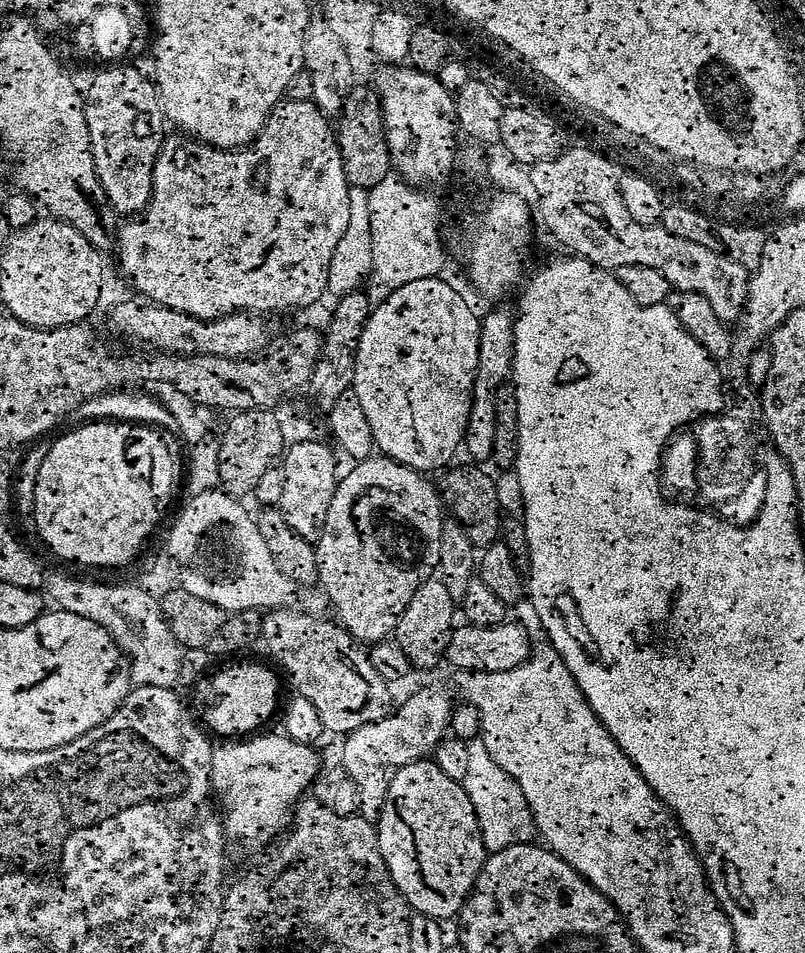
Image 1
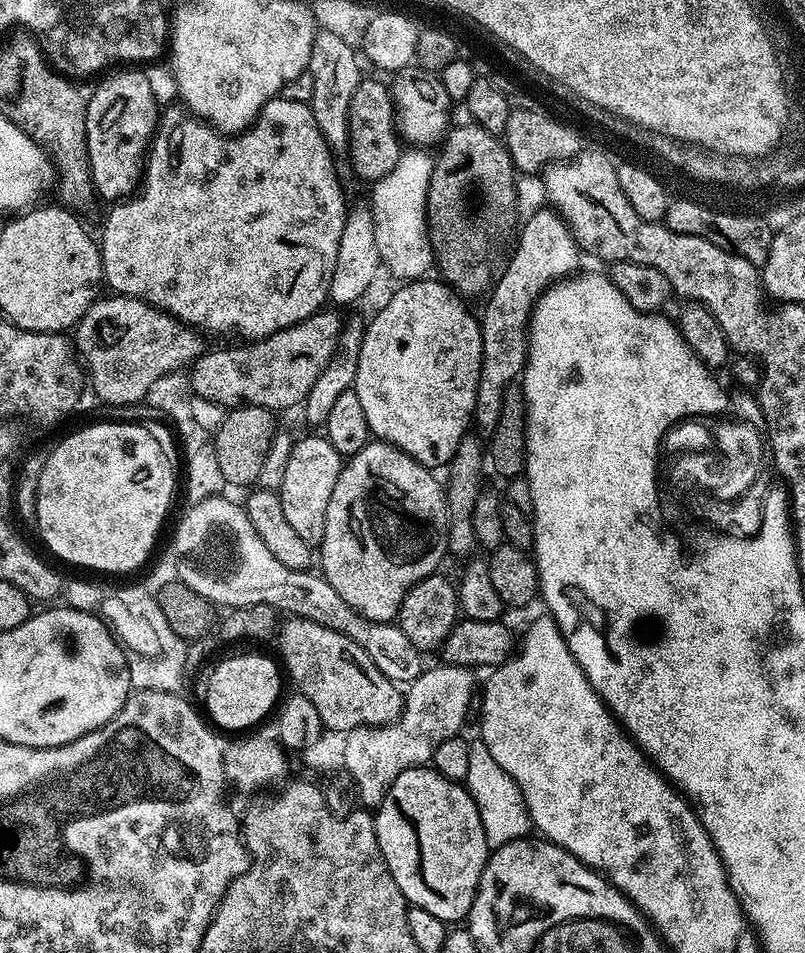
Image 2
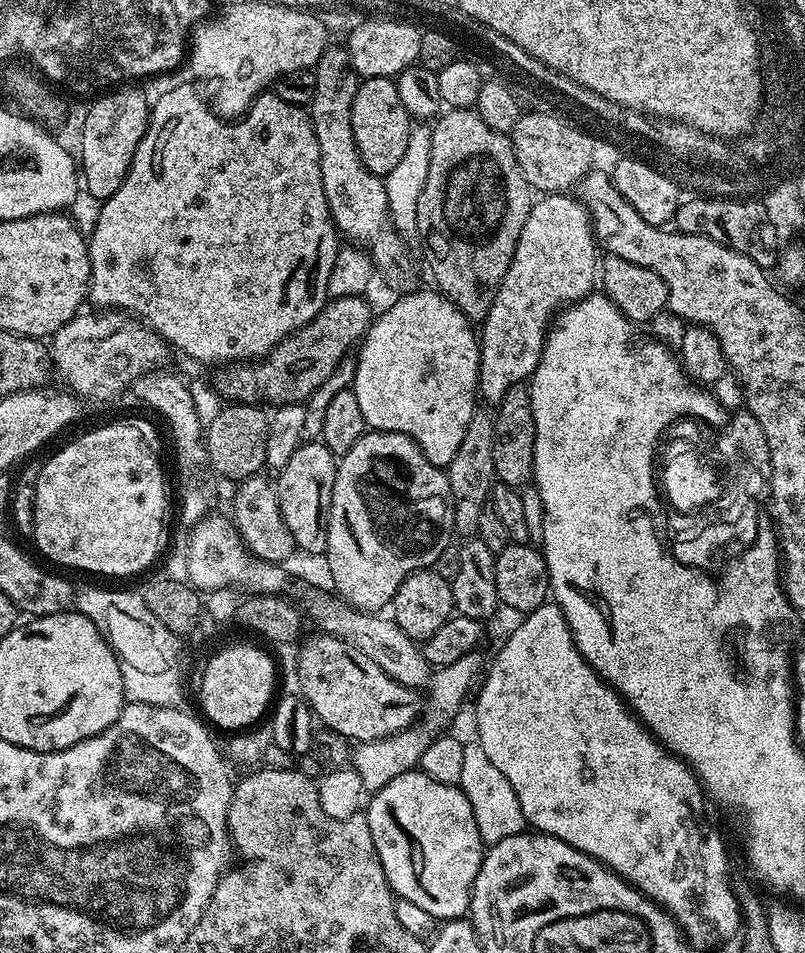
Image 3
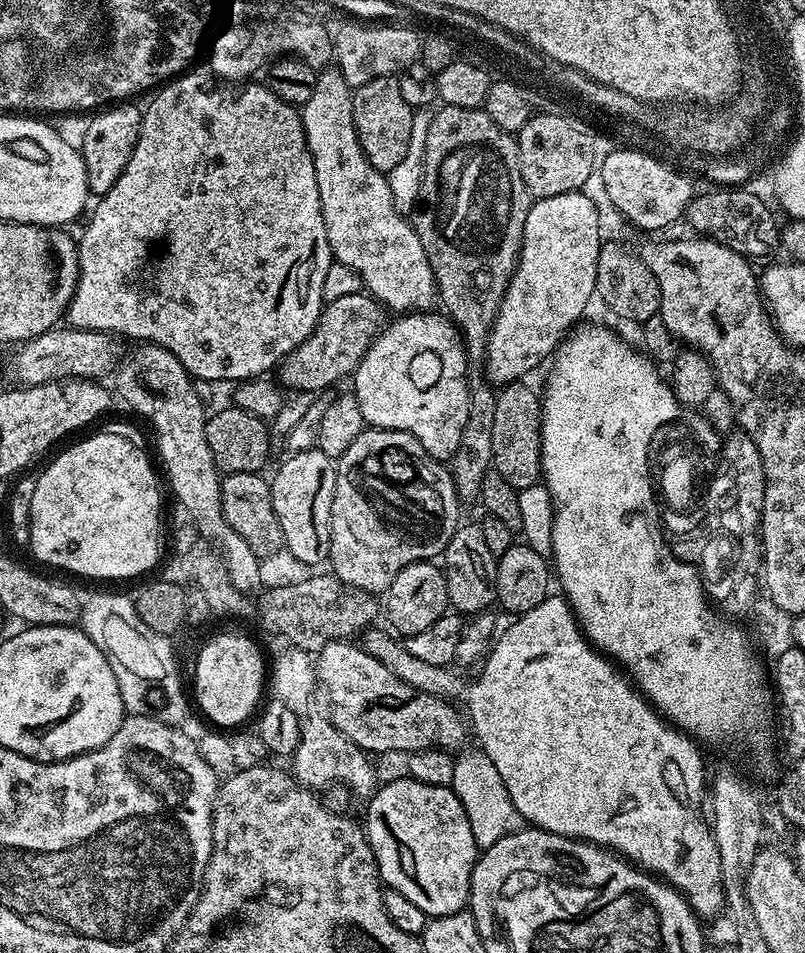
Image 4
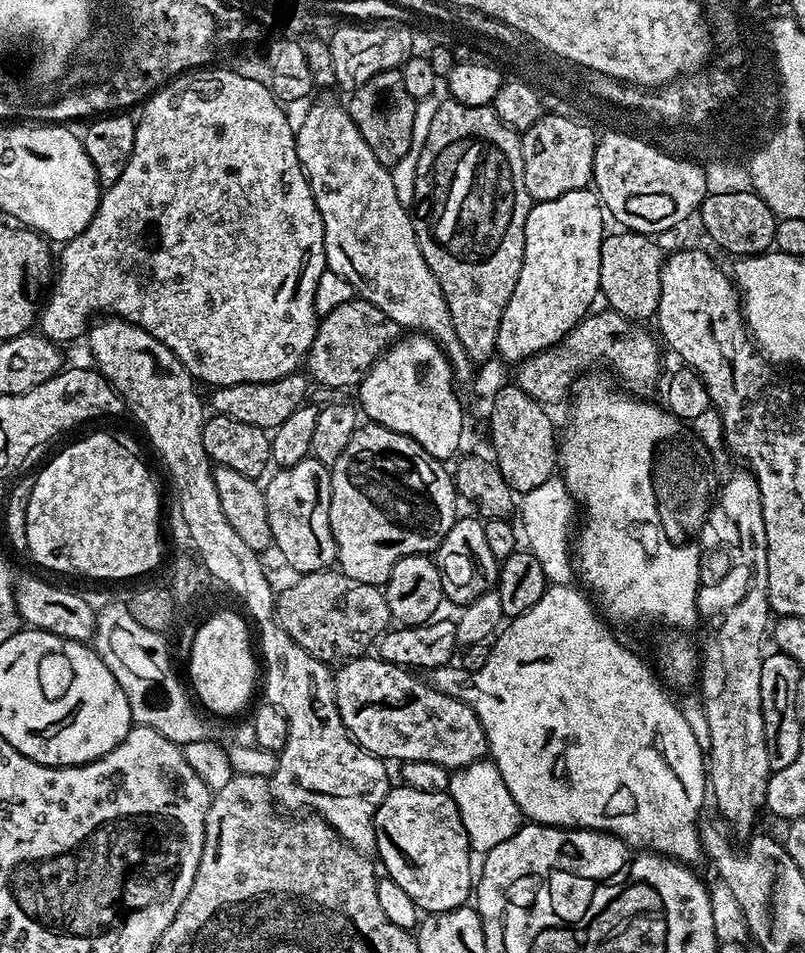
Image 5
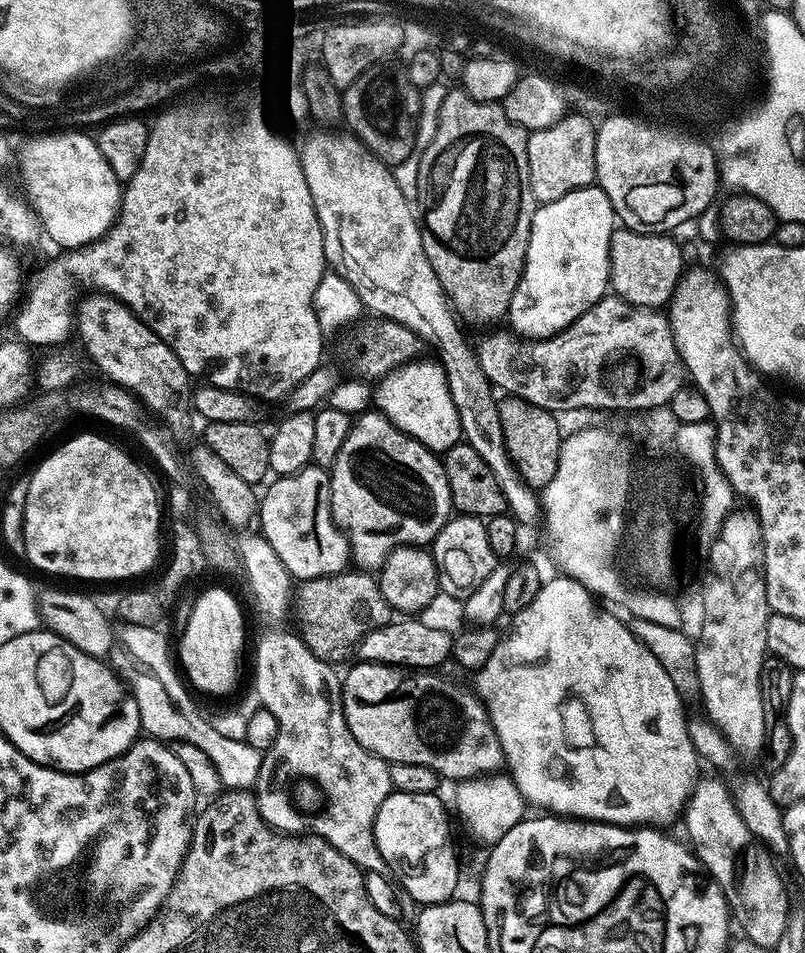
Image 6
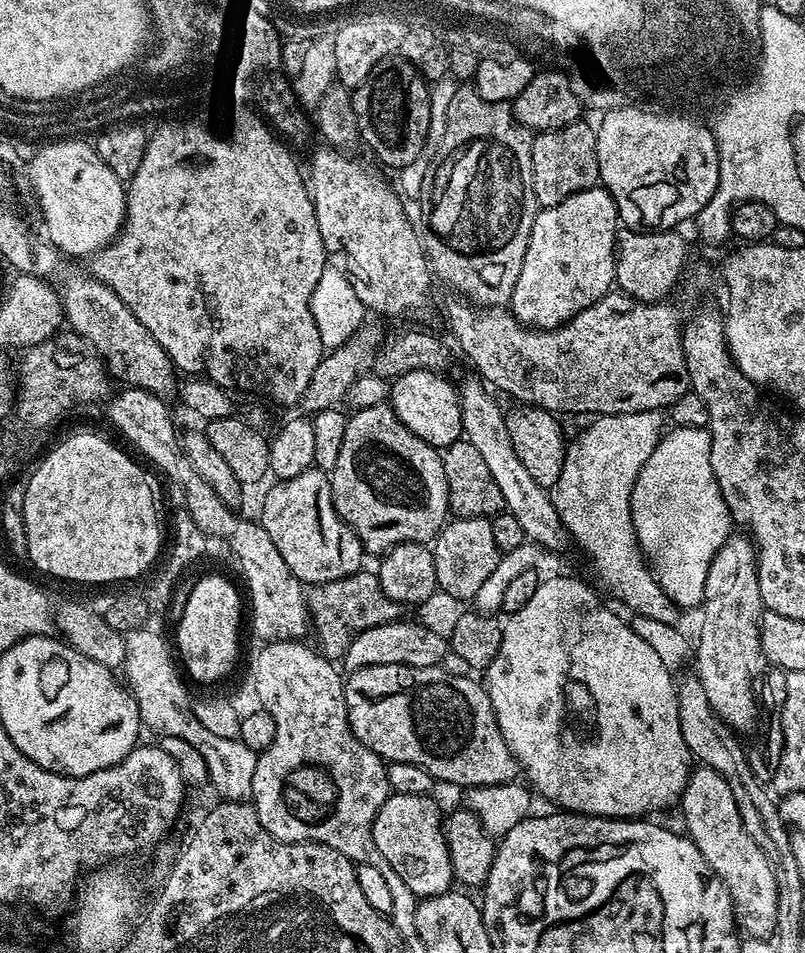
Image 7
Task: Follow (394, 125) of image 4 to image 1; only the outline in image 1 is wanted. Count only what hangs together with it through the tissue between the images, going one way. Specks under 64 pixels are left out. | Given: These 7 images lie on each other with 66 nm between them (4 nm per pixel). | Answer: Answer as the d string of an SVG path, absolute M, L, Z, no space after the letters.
M353 86L348 91L338 113L336 141L340 143L340 153L344 163L344 173L353 188L373 188L390 175L392 155L388 153L388 143L384 133L384 111L380 105L380 93L375 87Z

